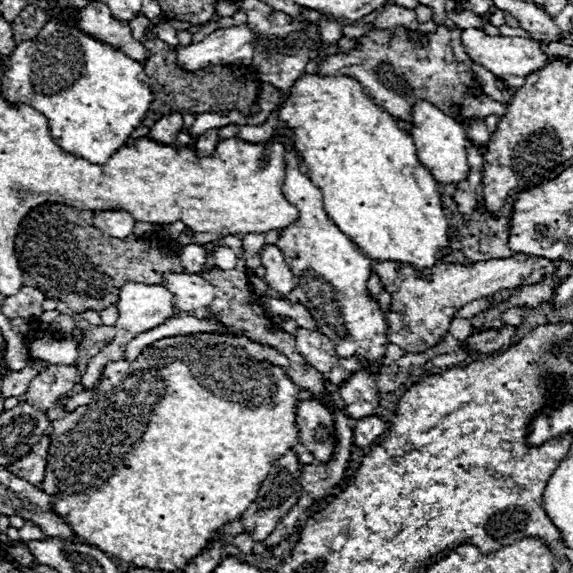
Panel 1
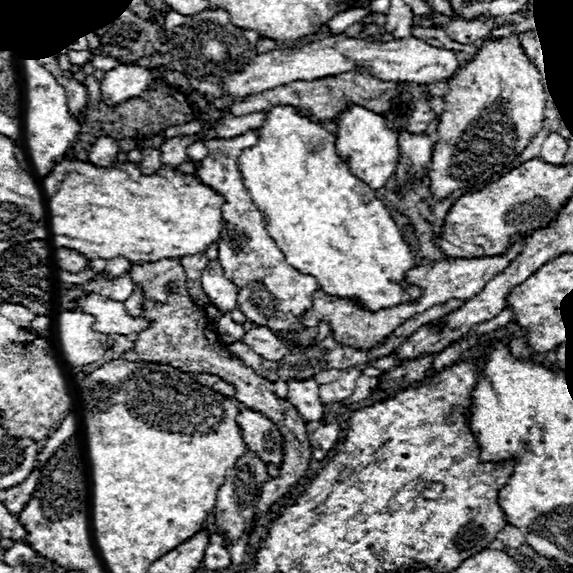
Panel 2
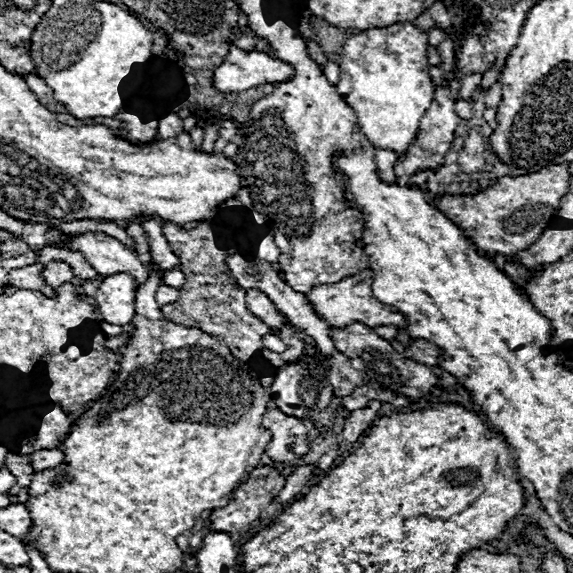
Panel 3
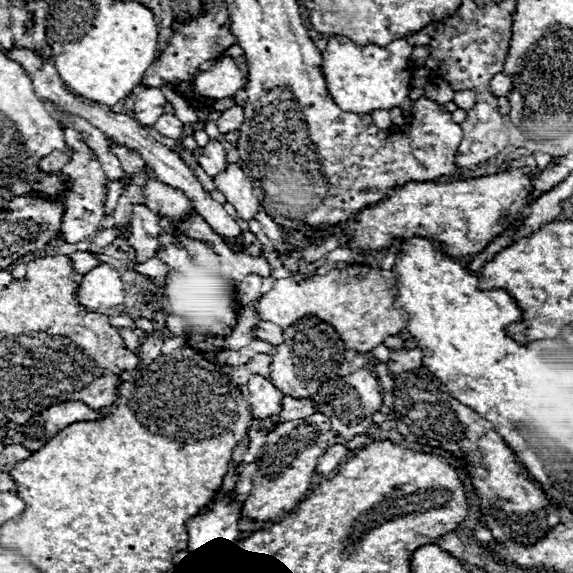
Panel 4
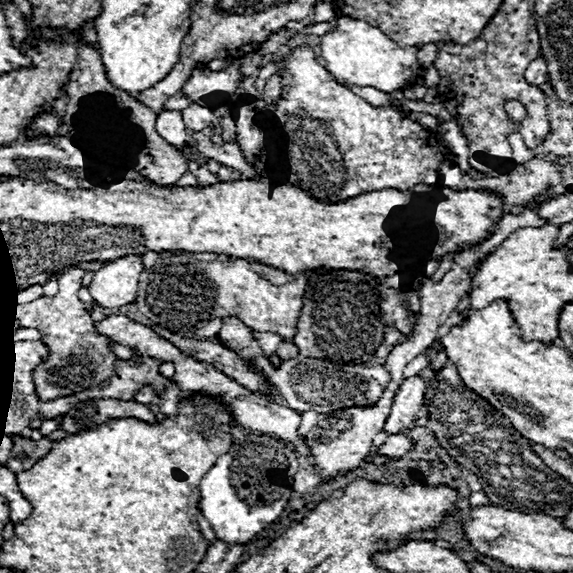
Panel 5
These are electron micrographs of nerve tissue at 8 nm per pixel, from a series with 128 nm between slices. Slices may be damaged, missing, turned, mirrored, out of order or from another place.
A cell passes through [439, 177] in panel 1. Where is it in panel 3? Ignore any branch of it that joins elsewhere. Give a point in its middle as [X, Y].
[384, 74]

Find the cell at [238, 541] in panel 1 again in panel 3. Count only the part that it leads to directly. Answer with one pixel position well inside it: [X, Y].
[300, 477]

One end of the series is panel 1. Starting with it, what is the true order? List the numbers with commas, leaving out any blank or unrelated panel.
1, 2, 3, 4, 5

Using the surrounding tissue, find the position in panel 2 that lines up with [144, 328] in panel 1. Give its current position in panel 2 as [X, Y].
[83, 360]

